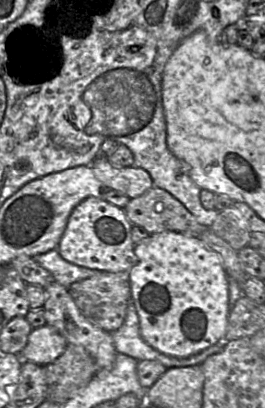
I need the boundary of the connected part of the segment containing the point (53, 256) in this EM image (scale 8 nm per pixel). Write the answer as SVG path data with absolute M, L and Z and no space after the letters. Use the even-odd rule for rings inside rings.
M52 249L46 253L35 255L32 258L37 264L51 273L55 282L66 288L74 282L104 272L68 262L61 257L57 249Z

